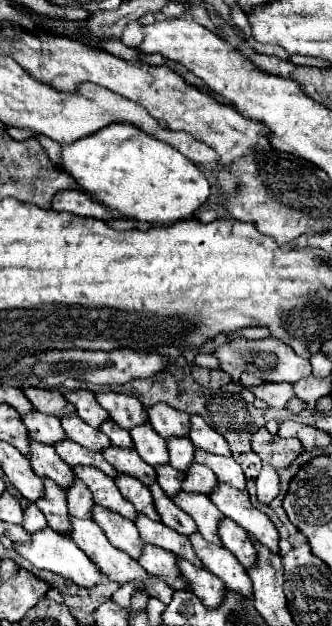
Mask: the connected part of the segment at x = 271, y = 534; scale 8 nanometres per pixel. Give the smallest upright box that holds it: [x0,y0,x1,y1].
[210,482,280,554]

